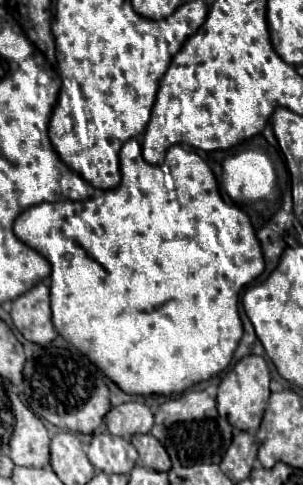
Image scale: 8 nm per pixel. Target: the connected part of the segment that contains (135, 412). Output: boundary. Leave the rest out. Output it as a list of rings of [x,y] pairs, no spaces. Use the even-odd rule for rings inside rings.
[[[123,403],[113,407],[105,415],[107,429],[119,437],[131,437],[135,433],[149,433],[153,427],[153,413],[143,403]]]

